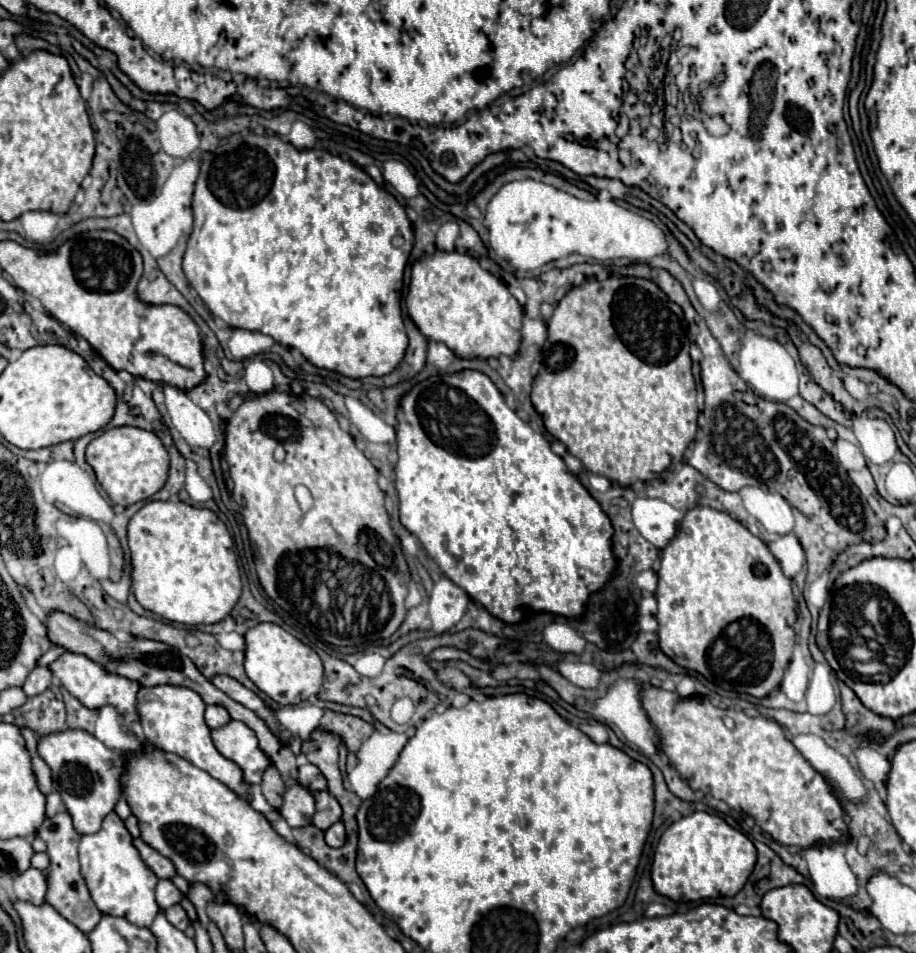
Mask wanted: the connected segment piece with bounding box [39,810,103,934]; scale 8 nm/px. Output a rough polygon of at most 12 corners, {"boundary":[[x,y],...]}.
{"boundary":[[69,812],[45,818],[47,902],[89,934],[101,912],[79,872]]}

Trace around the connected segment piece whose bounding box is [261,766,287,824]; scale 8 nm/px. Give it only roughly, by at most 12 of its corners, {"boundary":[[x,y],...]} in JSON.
{"boundary":[[275,766],[263,774],[261,790],[273,812],[271,824],[279,820],[279,808],[287,790]]}

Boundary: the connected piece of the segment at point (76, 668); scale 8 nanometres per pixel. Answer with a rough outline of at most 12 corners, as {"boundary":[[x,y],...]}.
{"boundary":[[83,654],[49,668],[83,706],[115,706],[133,736],[139,682],[105,672]]}

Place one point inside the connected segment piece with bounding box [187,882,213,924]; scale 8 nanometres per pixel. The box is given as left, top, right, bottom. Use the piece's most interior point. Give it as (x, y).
(199, 894)

